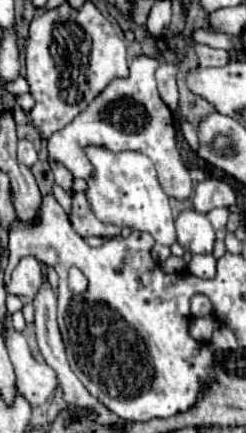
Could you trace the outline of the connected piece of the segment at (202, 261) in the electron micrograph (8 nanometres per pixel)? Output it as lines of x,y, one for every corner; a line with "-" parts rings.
196,254
188,264
188,272
198,278
214,278
216,276
216,258
212,254

